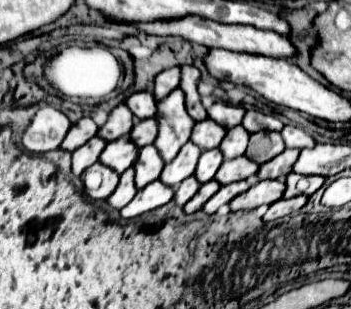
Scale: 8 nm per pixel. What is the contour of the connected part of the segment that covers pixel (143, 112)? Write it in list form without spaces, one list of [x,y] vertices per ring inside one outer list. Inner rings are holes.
[[[135,92],[131,98],[127,98],[125,104],[131,108],[135,118],[139,118],[139,120],[155,118],[155,114],[157,114],[157,100],[155,100],[153,92]]]

